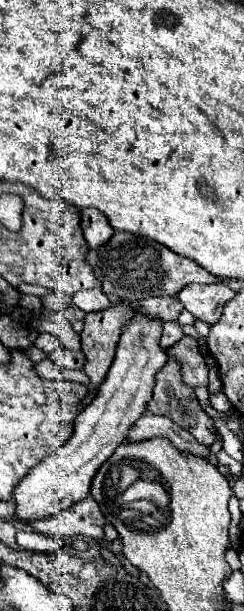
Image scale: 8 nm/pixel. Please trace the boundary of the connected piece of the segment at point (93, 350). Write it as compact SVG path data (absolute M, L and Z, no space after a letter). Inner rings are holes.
M116 304L104 312L92 312L84 318L82 352L86 356L84 372L90 378L90 386L98 388L112 366L120 328L132 320L132 308L128 304Z

